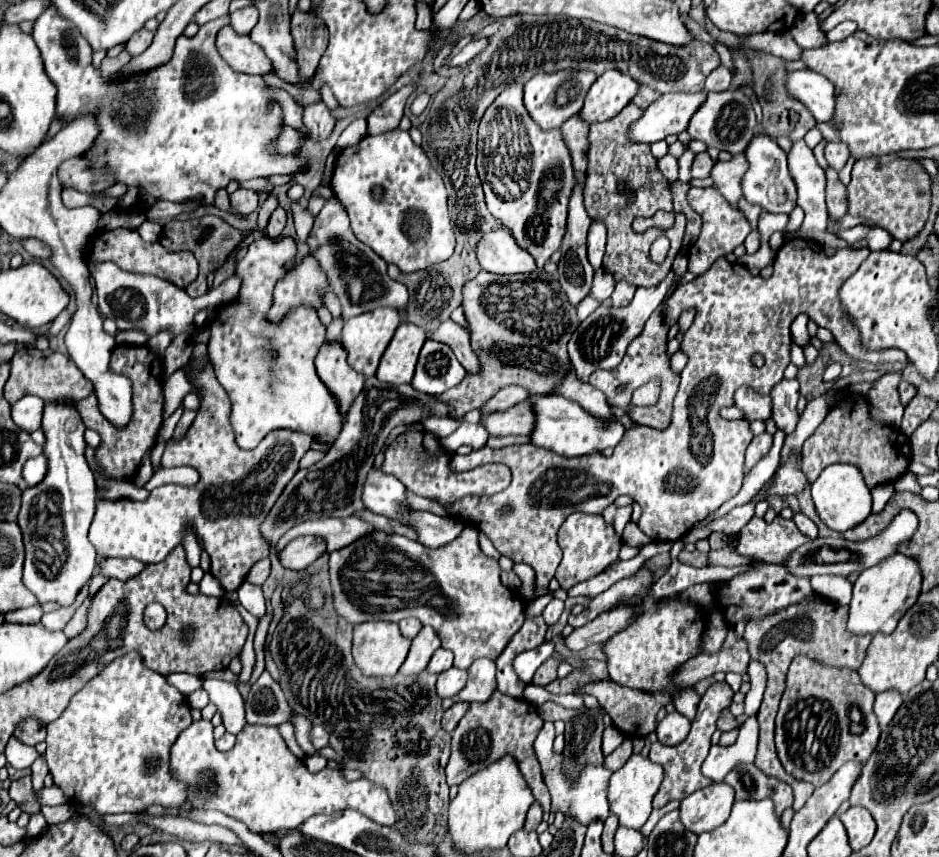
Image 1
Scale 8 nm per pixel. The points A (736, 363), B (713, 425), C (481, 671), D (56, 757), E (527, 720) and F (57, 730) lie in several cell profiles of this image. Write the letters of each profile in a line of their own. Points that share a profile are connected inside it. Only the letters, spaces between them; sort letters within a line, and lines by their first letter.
A B
C
D F
E

